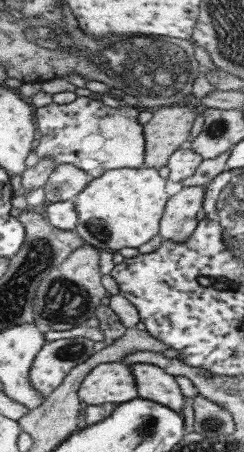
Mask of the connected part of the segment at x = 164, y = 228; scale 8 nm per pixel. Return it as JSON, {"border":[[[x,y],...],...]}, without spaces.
{"border":[[[187,185],[169,197],[159,221],[159,235],[162,240],[186,241],[197,226],[196,213],[202,208],[204,186]]]}

